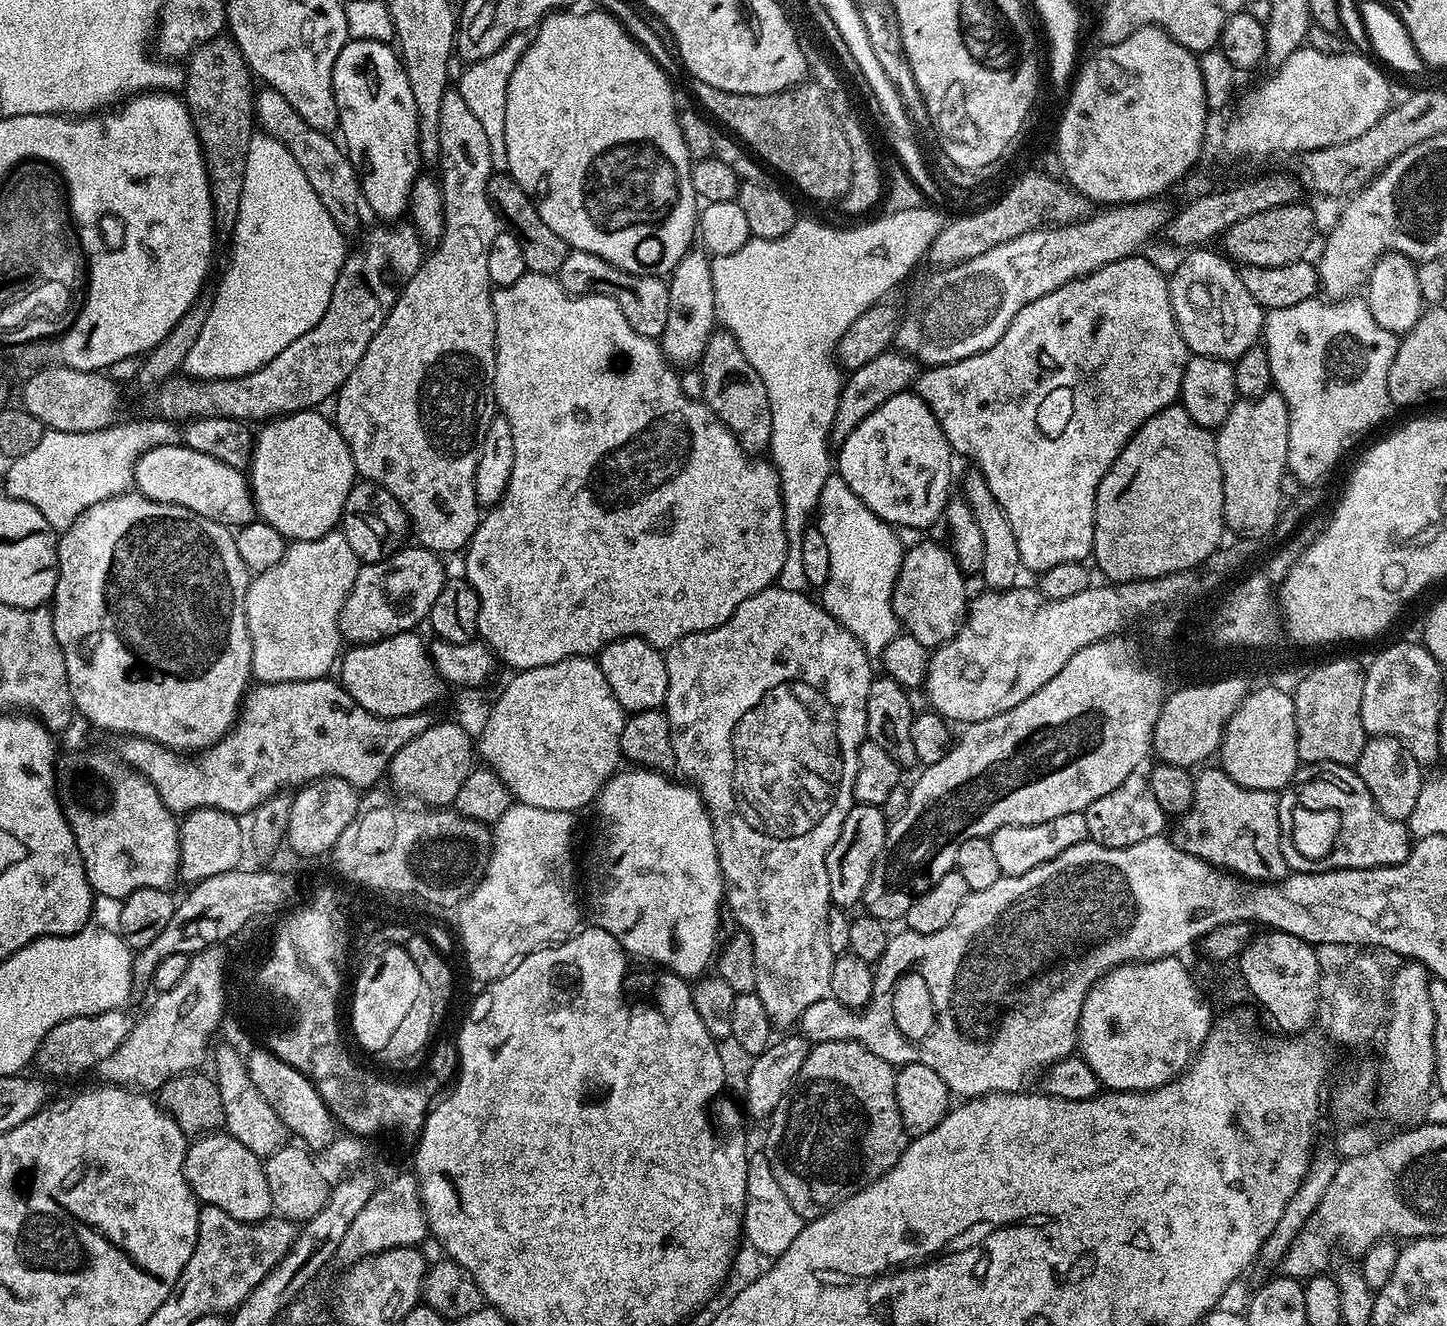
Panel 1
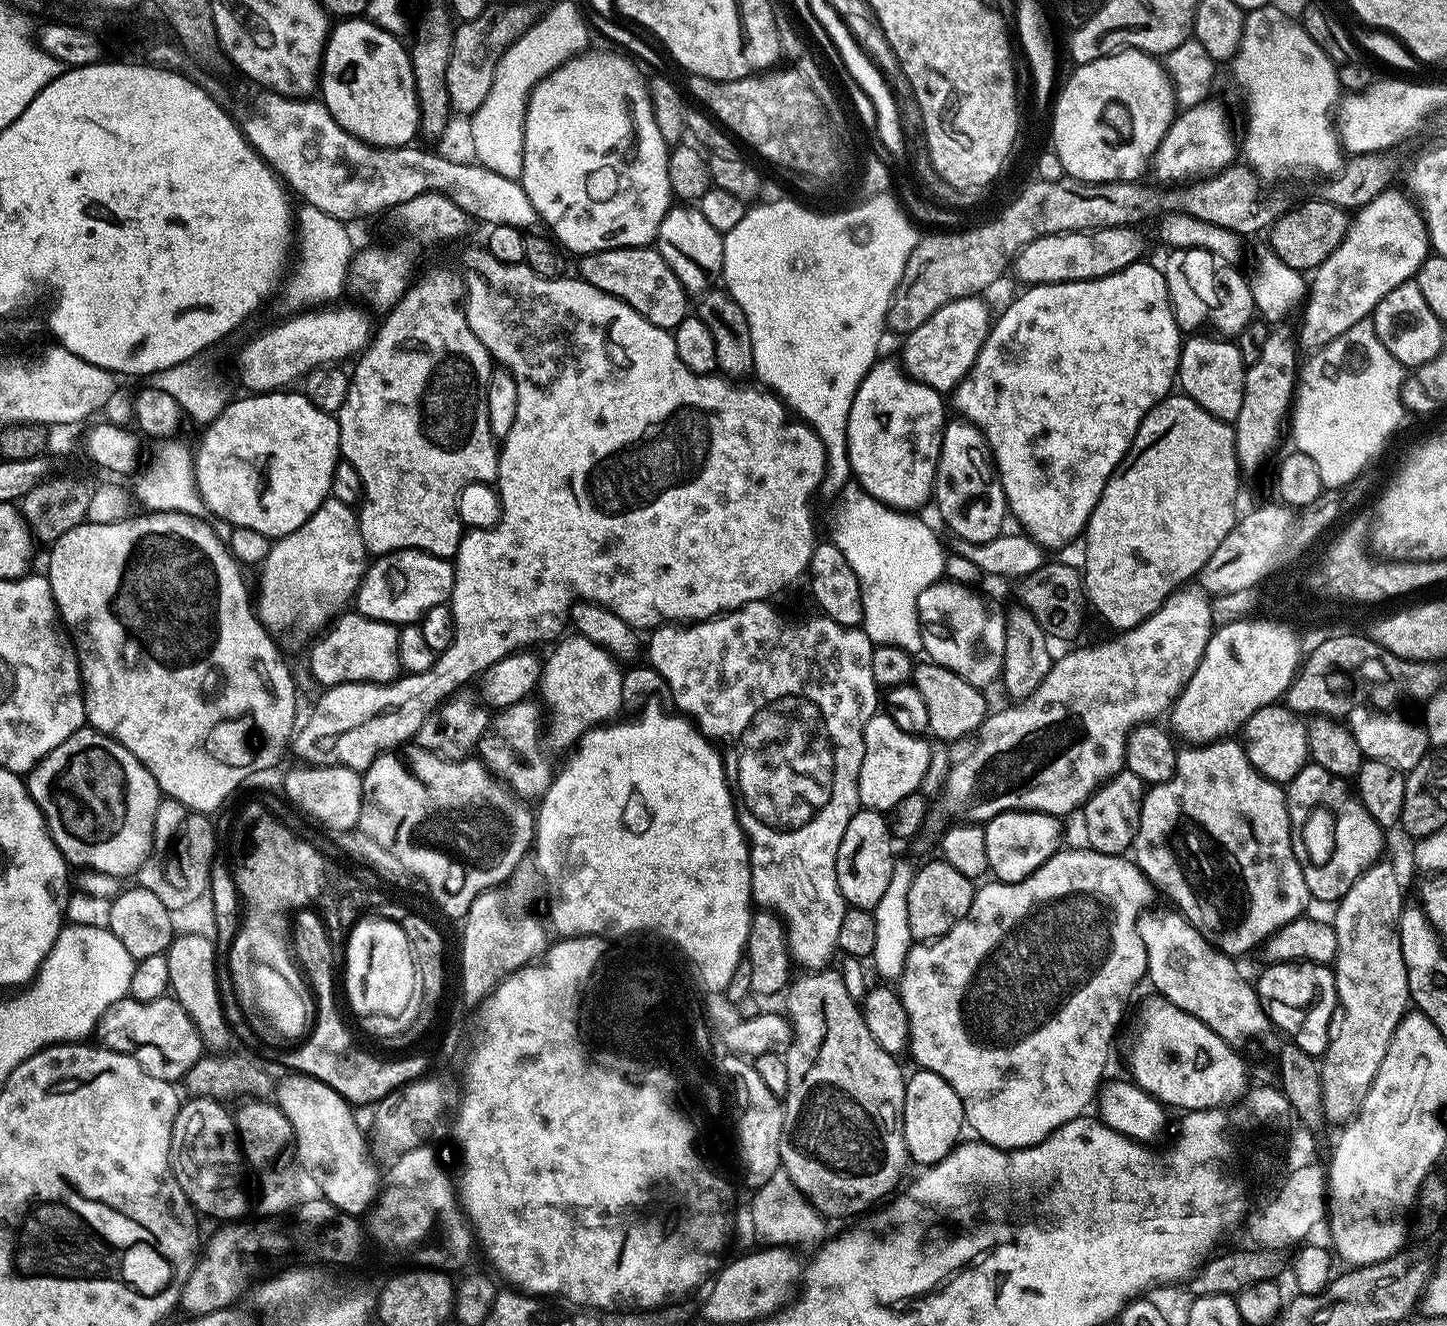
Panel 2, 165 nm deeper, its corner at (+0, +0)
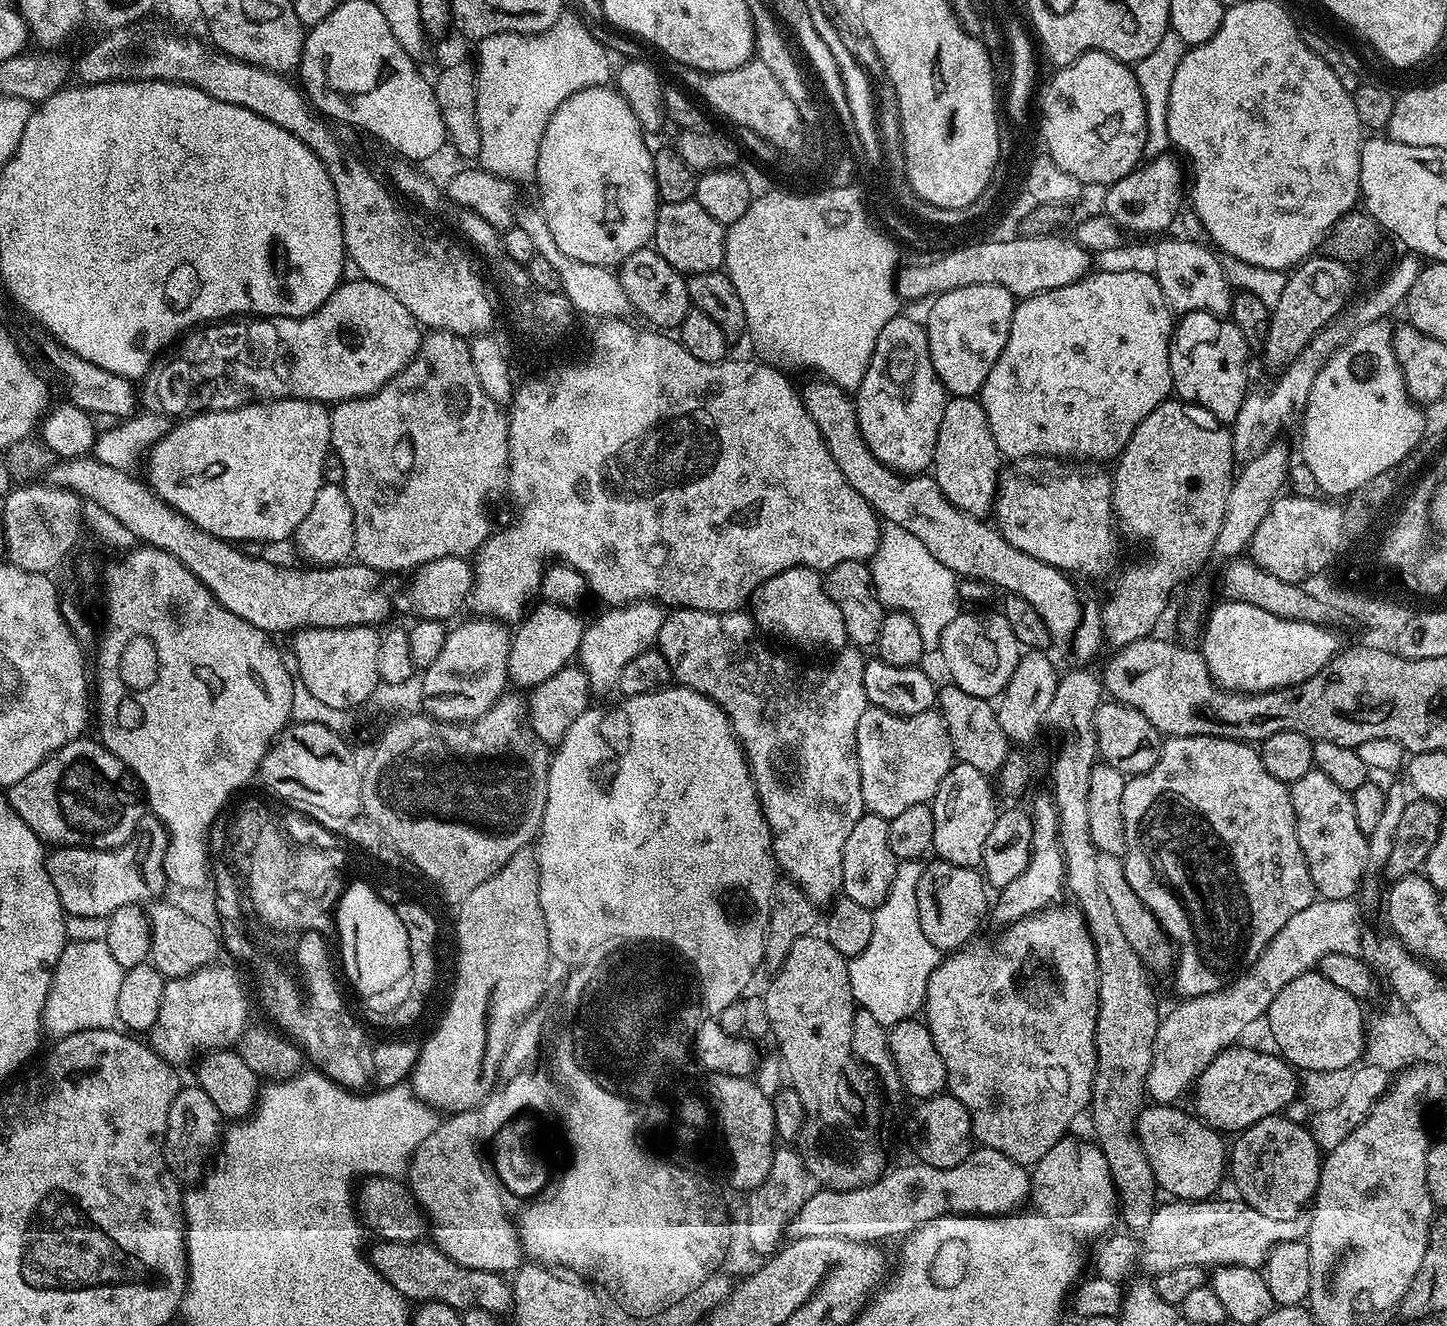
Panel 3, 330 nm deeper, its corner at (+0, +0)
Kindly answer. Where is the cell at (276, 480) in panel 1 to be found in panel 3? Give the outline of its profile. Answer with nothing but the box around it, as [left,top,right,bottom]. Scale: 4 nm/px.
[146,400,332,542]

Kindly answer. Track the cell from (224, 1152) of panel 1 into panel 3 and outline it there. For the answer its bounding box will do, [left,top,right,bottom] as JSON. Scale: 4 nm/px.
[164,1086,222,1182]

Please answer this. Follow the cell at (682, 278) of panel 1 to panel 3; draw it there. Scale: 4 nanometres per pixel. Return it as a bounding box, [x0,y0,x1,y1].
[654,198,725,276]

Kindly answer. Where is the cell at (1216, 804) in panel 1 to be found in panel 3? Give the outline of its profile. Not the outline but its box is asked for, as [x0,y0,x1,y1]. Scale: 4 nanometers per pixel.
[1122,736,1317,997]

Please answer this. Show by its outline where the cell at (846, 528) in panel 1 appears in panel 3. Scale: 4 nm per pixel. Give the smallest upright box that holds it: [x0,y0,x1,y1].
[870,523,962,653]

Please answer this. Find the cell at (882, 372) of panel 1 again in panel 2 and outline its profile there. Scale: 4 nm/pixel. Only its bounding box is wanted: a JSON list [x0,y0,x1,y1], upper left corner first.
[902,295,990,394]

